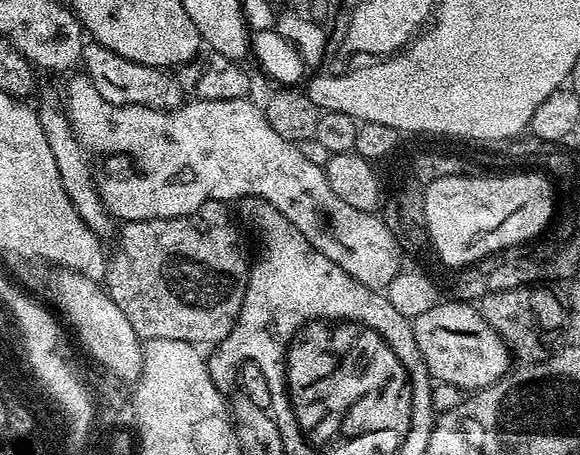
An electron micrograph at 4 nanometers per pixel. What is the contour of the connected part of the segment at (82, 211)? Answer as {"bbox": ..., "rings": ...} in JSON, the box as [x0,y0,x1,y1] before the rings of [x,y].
{"bbox":[38,84,114,239],"rings":[[[41,84],[38,89],[38,94],[40,93],[38,112],[42,131],[46,131],[46,143],[50,143],[50,152],[54,155],[58,176],[62,179],[62,188],[65,189],[66,195],[70,195],[70,203],[74,203],[74,211],[78,211],[82,223],[90,227],[90,231],[94,231],[101,239],[107,238],[107,233],[113,232],[114,218],[102,203],[97,178],[92,178],[92,167],[88,163],[89,154],[78,143],[72,125],[68,122],[61,90],[59,88],[56,90],[52,85],[43,85]]]}

